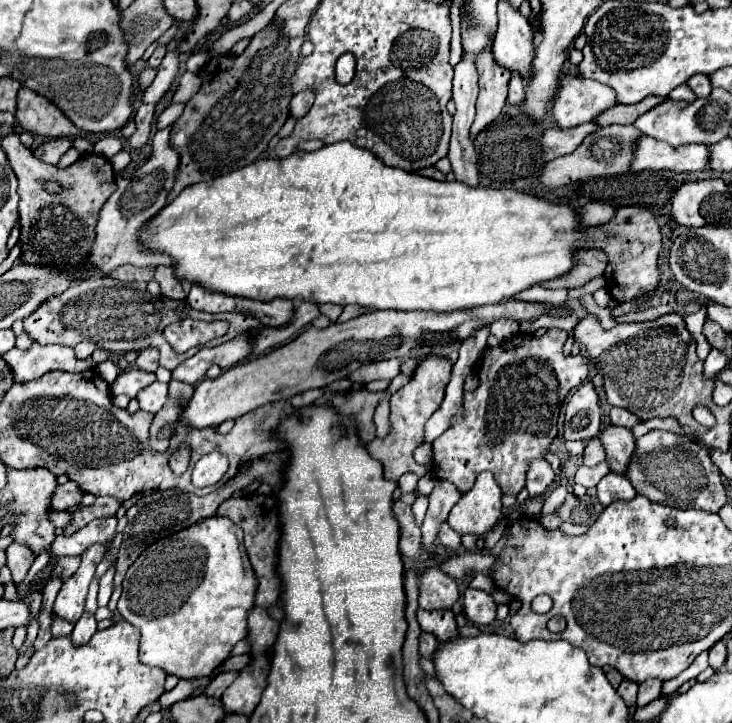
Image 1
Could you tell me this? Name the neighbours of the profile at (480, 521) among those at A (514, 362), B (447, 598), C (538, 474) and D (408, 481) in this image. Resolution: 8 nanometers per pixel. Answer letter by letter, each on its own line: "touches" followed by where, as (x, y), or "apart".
A: touches (493, 477)
B: apart
C: apart
D: apart

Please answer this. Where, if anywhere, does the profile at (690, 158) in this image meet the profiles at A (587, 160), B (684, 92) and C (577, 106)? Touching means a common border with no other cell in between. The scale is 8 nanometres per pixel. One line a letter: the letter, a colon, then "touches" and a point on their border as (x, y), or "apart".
A: touches (635, 152)
B: apart
C: apart

